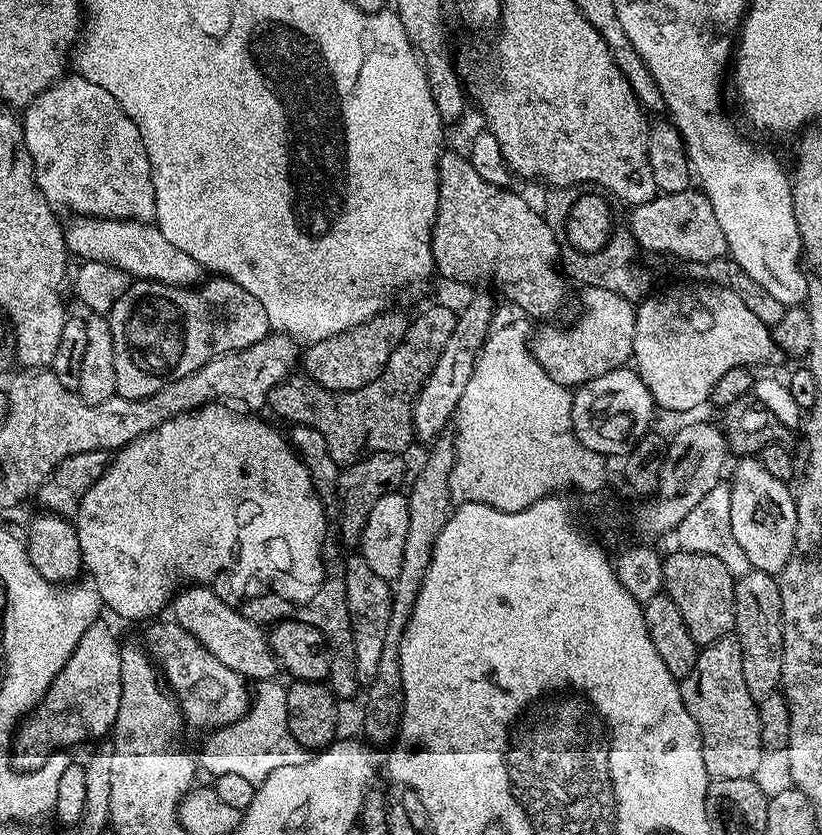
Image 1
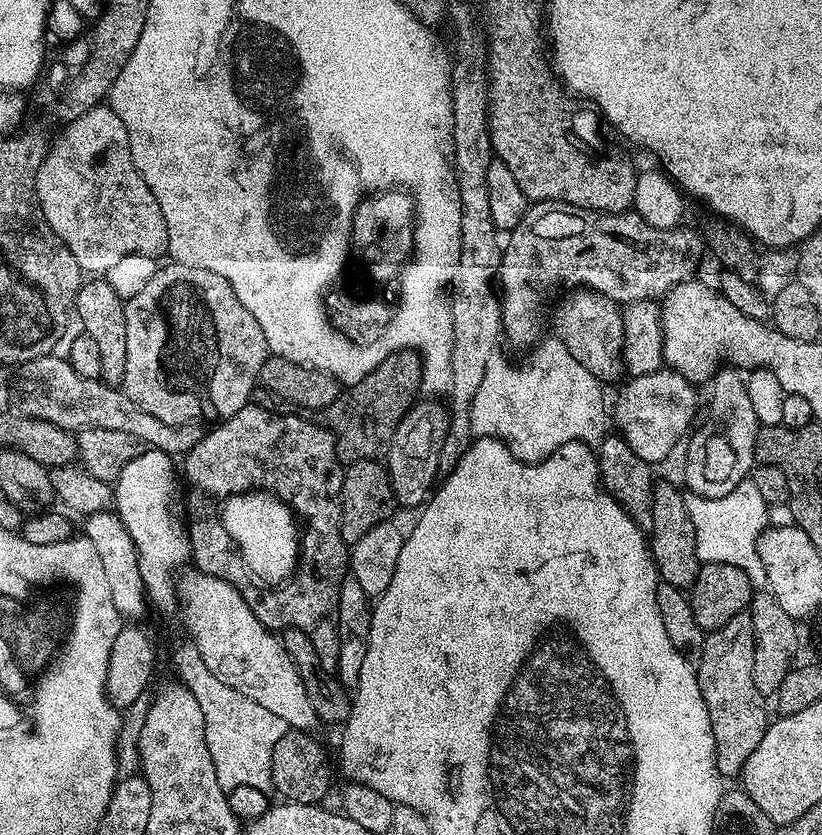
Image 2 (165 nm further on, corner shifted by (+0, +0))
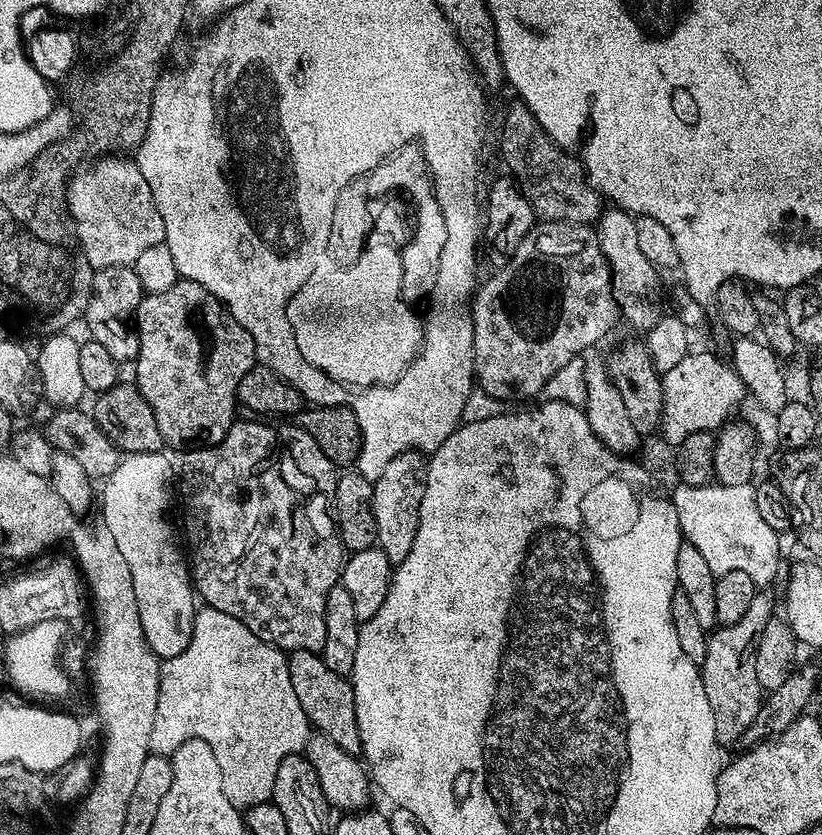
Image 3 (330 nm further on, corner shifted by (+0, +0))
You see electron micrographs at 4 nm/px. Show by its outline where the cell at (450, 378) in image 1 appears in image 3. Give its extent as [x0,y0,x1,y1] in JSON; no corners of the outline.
[372,450,428,566]

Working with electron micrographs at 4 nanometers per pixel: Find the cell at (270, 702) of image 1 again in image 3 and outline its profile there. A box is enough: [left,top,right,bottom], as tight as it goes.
[150,607,309,757]

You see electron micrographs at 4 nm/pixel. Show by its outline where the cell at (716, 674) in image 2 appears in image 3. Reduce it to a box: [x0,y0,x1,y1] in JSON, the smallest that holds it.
[699,591,774,746]

